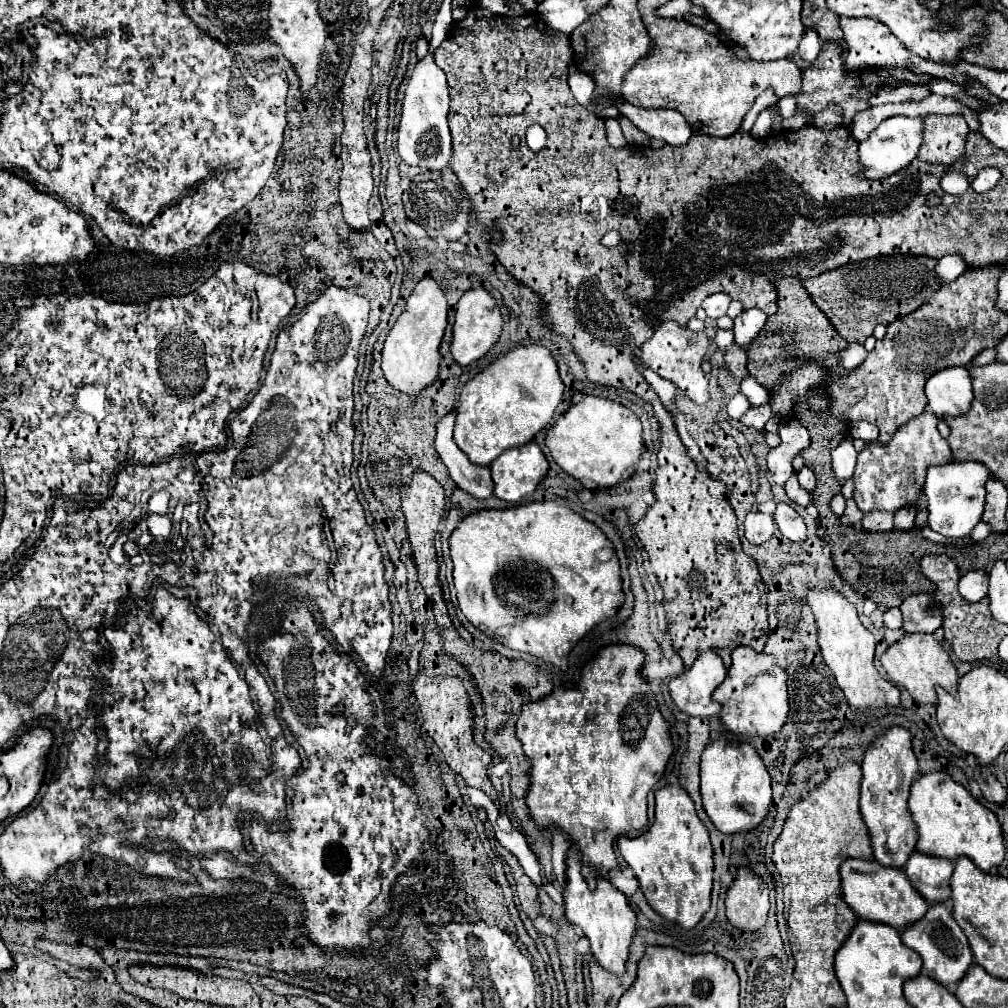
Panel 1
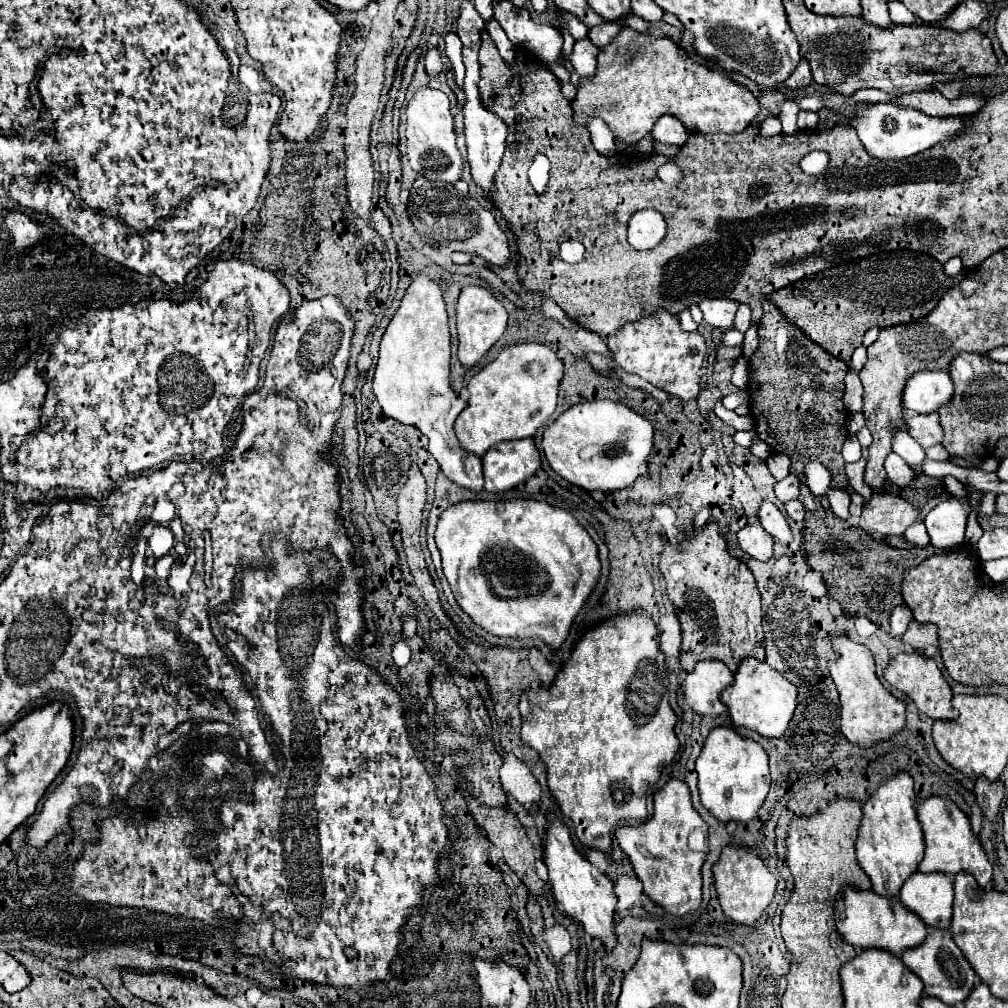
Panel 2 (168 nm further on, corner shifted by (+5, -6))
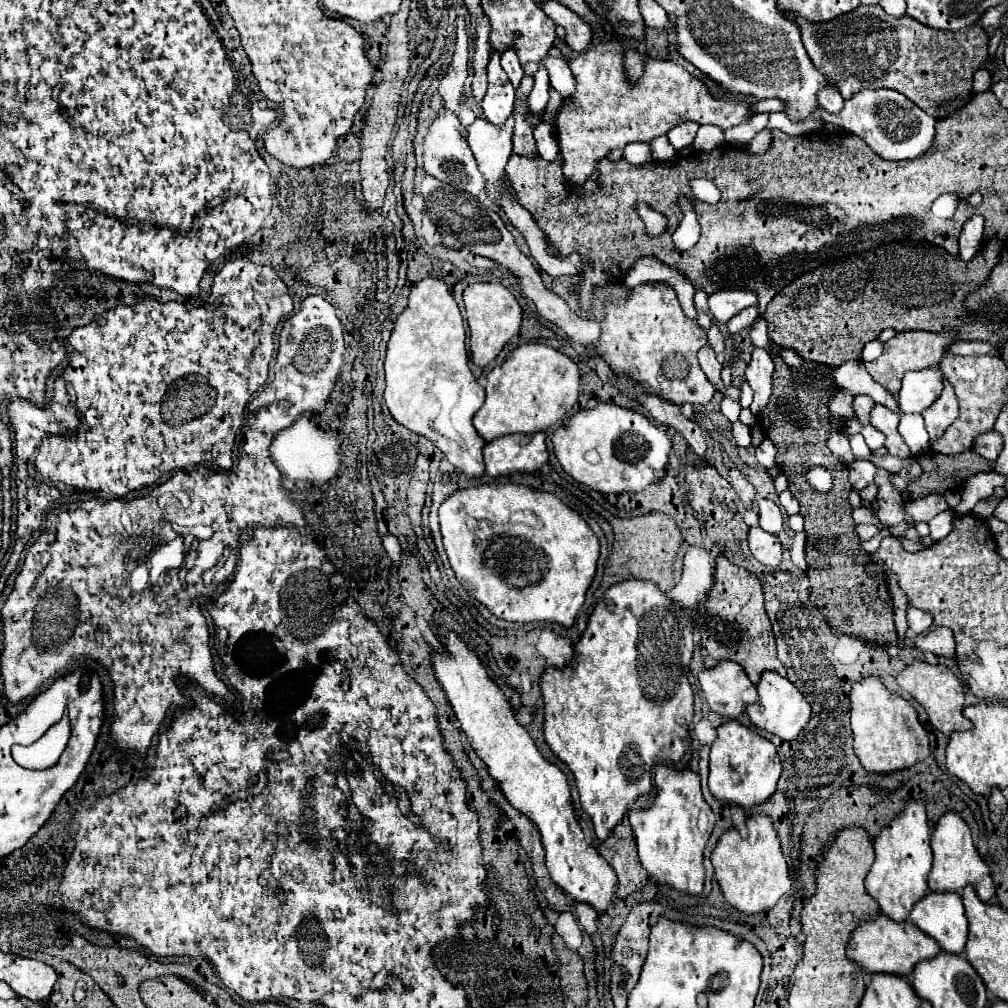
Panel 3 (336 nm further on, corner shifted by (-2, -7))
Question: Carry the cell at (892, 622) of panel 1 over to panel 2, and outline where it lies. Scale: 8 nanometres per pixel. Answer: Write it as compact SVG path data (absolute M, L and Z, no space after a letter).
M897 606L891 612L891 618L889 618L889 624L891 624L889 634L891 636L901 636L907 630L907 624L909 624L911 618L913 618L913 614L911 614L911 610L907 606Z

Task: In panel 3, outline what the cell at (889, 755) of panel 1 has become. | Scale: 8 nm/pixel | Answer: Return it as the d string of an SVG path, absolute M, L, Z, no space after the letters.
M910 801L900 813L892 819L888 827L880 831L874 839L876 859L866 877L866 891L872 899L878 901L880 913L898 923L910 919L912 907L928 893L928 873L932 869L932 849L930 849L930 825L926 819L926 809L922 801Z

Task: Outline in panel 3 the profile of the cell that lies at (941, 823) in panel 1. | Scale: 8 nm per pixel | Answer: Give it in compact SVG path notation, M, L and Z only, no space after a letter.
M950 811L944 813L934 829L934 837L932 837L932 851L934 851L934 865L932 865L932 873L928 879L930 891L936 893L948 893L948 891L962 891L966 885L972 885L980 897L980 901L988 903L996 889L994 889L994 881L990 877L990 869L984 863L984 859L978 855L974 843L972 843L972 835L970 835L970 827L964 823L964 819Z

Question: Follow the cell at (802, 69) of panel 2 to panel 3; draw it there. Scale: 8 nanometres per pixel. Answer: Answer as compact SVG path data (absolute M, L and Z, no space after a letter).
M826 85L820 93L818 93L818 101L822 105L822 109L826 109L828 113L840 113L840 109L844 107L844 99L840 97L838 89Z

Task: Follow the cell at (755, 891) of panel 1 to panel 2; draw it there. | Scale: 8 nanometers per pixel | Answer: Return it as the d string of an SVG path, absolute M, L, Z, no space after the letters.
M725 846L721 860L713 866L713 876L715 876L715 890L719 896L719 904L733 922L743 924L743 926L753 926L763 910L769 906L773 900L777 880L775 876L765 868L765 864L747 848L733 848Z

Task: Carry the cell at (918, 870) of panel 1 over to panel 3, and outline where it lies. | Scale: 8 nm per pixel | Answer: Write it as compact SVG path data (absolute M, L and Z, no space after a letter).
M928 893L910 913L912 923L942 945L944 951L960 955L968 939L962 897L958 893Z

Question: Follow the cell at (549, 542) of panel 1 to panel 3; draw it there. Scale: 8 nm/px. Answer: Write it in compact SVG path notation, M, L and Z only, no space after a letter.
M486 483L460 489L440 505L440 529L458 581L468 591L474 591L474 597L496 617L520 623L548 619L564 625L566 629L572 627L594 579L600 545L588 523L576 511L568 509L558 497L514 483Z

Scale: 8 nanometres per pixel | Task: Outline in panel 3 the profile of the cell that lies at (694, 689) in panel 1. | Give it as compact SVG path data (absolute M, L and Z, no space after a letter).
M722 661L700 675L700 687L710 709L722 717L736 719L744 713L746 705L758 701L758 693L744 669L732 661Z

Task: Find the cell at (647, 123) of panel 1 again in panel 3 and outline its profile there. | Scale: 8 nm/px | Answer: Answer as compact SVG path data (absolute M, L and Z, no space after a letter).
M680 123L680 125L676 125L674 129L670 129L668 139L670 139L670 143L674 145L674 149L680 151L680 149L690 147L690 145L694 143L694 137L696 137L698 127L700 127L698 123Z

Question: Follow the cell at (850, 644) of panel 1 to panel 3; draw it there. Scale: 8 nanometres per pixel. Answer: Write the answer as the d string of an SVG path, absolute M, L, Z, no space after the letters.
M870 675L852 685L850 703L854 751L864 771L872 775L886 775L908 769L930 755L928 731L920 725L916 709L906 699L890 693L876 675Z

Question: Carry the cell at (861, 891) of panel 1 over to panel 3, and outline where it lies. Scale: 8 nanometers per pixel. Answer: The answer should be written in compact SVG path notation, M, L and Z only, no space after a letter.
M878 915L876 921L864 921L850 937L846 947L846 957L860 965L868 973L888 973L908 977L914 971L914 965L926 959L932 959L940 953L940 945L922 933L914 923L896 923L884 915Z

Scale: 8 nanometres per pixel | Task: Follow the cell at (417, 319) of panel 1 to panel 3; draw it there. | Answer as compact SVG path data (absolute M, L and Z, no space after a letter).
M436 277L418 281L388 341L384 399L400 425L430 439L446 459L468 477L480 477L484 473L484 439L476 433L472 417L482 407L486 391L478 385L468 367L464 339L464 321L446 283Z

